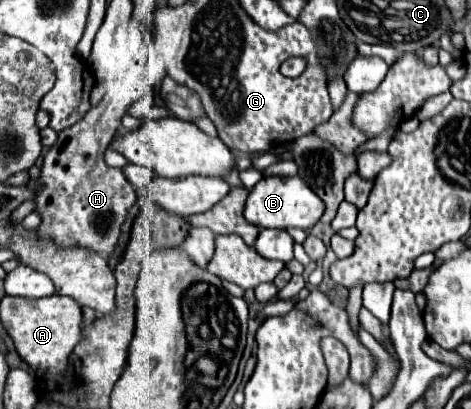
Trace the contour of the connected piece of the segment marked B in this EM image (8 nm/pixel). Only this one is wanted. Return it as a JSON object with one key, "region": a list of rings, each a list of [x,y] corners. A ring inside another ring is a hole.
{"region":[[[263,177],[249,193],[245,205],[245,219],[257,227],[299,227],[307,231],[321,219],[323,211],[325,205],[301,177]]]}

